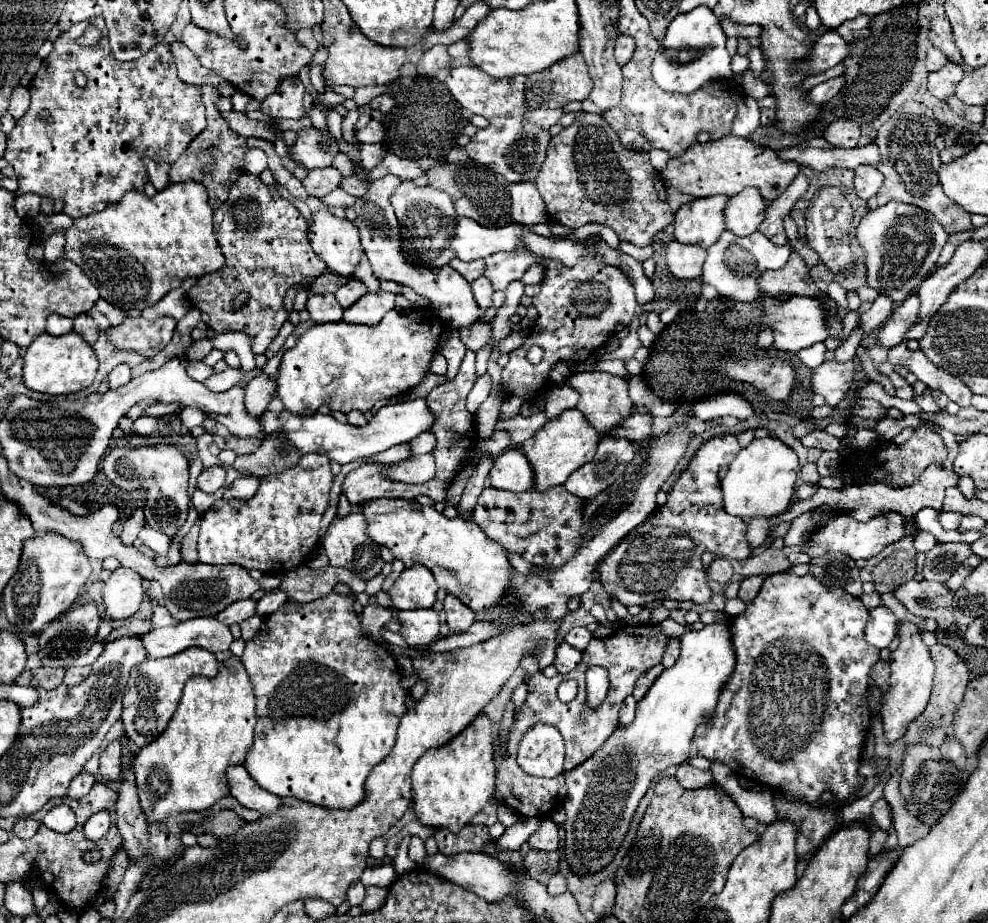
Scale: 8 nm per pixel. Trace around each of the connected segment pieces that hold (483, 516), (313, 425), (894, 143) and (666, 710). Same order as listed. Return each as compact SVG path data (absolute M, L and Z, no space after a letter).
M563 485L551 487L545 493L521 491L521 495L489 487L483 489L477 499L473 521L503 549L519 553L533 565L545 563L547 567L557 569L575 553L579 545L583 499L569 495Z
M279 397L271 401L271 407L261 415L261 421L283 421L283 433L267 433L267 439L261 443L261 447L253 455L239 455L235 459L237 471L251 471L255 477L263 479L275 471L283 471L291 465L295 465L303 455L307 453L321 453L329 459L345 465L361 457L377 455L393 445L407 443L415 439L417 435L431 431L435 423L435 415L427 407L425 399L413 399L413 401L399 401L381 407L375 417L365 427L353 427L349 423L339 423L331 415L295 415L287 411Z
M907 101L901 111L889 117L883 127L877 131L875 143L879 147L881 159L877 169L883 173L885 181L879 193L871 199L871 207L885 205L887 201L903 201L921 207L923 211L931 211L935 219L943 225L947 233L971 227L971 215L963 211L957 203L953 203L943 189L939 187L939 179L935 179L935 167L939 167L939 151L935 147L935 139L939 135L939 121L929 107L919 101Z
M727 621L723 623L711 623L705 625L699 631L683 633L681 637L681 657L679 661L661 673L661 677L653 683L653 687L647 691L647 695L637 703L637 715L633 723L619 725L615 733L579 767L565 773L565 781L569 787L567 799L565 799L565 857L573 869L575 875L589 875L605 865L611 863L615 857L627 829L631 823L631 817L635 815L635 809L639 801L643 799L645 791L651 785L651 779L657 775L657 771L663 771L671 765L681 765L689 761L689 745L693 739L695 729L701 723L711 723L719 693L727 679L733 673L735 667L735 649L731 645L731 627Z

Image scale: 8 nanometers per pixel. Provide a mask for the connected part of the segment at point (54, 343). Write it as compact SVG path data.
M75 331L59 337L41 333L27 347L27 353L23 357L23 383L31 391L39 391L47 395L77 393L79 389L85 389L93 383L95 373L97 373L97 355L91 349L91 345Z

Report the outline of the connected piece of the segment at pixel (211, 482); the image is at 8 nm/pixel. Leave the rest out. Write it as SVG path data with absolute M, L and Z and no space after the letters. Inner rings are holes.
M215 465L201 471L201 475L197 477L197 489L205 493L215 493L223 485L223 481L225 481L225 469L221 465Z

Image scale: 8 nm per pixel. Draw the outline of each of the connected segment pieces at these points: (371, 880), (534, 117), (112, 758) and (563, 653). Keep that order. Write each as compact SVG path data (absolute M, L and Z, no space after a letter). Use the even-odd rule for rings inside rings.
M383 863L377 867L369 867L361 875L363 885L391 885L395 879L393 863Z
M533 109L533 111L529 111L527 113L527 117L535 123L535 125L539 125L539 127L553 127L557 121L559 121L559 117L563 115L563 109Z
M113 741L101 753L99 775L103 777L103 781L113 783L113 781L117 781L119 773L121 773L121 741Z
M563 641L563 643L557 647L557 657L555 657L555 661L553 661L555 669L557 669L559 673L569 673L569 671L573 671L579 663L581 663L581 653L579 653L577 649L573 649L569 643Z

